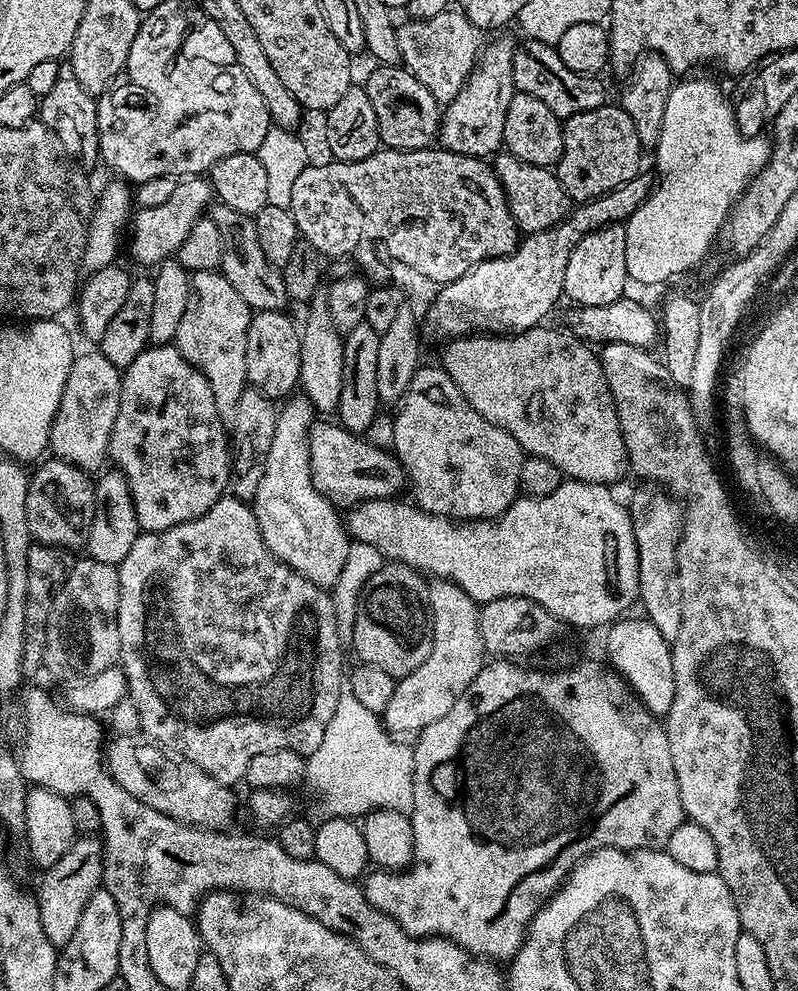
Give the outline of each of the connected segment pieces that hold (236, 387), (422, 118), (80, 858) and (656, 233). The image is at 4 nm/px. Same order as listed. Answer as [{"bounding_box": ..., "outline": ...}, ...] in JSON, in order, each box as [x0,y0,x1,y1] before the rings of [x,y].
[{"bounding_box":[174,271,253,422],"outline":[[[218,271],[194,272],[190,276],[192,289],[190,298],[186,302],[186,311],[182,314],[182,322],[178,322],[178,334],[174,346],[199,370],[210,382],[210,394],[214,394],[214,406],[218,408],[220,419],[231,422],[234,418],[234,410],[238,407],[238,398],[242,398],[245,388],[249,387],[248,375],[246,374],[246,330],[252,321],[253,309],[249,308],[246,302],[230,282]]]},{"bounding_box":[363,64,441,152],"outline":[[[381,64],[363,85],[370,98],[370,106],[374,106],[374,118],[378,118],[380,142],[386,148],[401,148],[403,152],[427,148],[437,139],[440,122],[441,105],[410,74],[408,69],[394,64]]]},{"bounding_box":[34,834,104,950],"outline":[[[80,834],[72,841],[70,850],[54,862],[54,866],[43,869],[40,889],[34,892],[38,914],[42,918],[42,930],[46,938],[57,950],[78,930],[78,922],[82,918],[82,910],[86,910],[86,902],[102,886],[104,878],[104,845],[101,837],[96,834]]]},{"bounding_box":[624,75,772,284],"outline":[[[693,75],[691,78],[684,78],[681,82],[673,83],[670,90],[670,98],[666,98],[666,114],[662,117],[662,130],[658,134],[658,142],[654,149],[656,155],[656,172],[658,179],[655,181],[652,192],[646,198],[646,202],[642,202],[642,206],[638,206],[638,210],[634,210],[632,217],[624,224],[626,230],[626,270],[628,271],[629,281],[640,284],[660,284],[663,280],[668,280],[671,276],[680,276],[683,272],[688,272],[691,268],[696,268],[708,256],[708,251],[712,248],[712,243],[717,243],[720,235],[720,227],[724,225],[725,218],[732,211],[734,201],[739,198],[748,187],[753,176],[763,168],[768,161],[768,156],[772,153],[772,145],[763,135],[743,136],[740,133],[740,125],[737,121],[733,105],[728,104],[728,100],[724,97],[724,92],[712,80],[707,80],[704,76]]]}]

